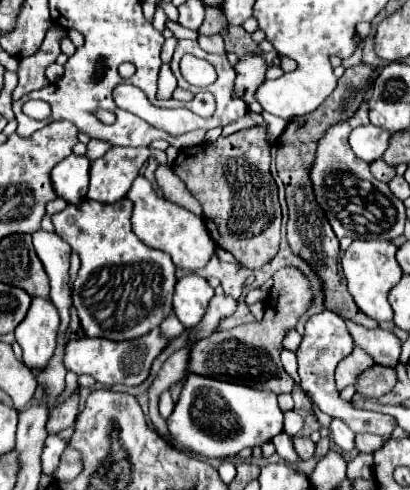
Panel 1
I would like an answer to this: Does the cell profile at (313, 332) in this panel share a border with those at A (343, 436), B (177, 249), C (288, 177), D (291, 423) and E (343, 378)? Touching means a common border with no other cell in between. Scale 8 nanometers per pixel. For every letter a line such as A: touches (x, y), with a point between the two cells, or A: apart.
A: touches (345, 424)
B: apart
C: touches (335, 313)
D: apart
E: touches (336, 366)

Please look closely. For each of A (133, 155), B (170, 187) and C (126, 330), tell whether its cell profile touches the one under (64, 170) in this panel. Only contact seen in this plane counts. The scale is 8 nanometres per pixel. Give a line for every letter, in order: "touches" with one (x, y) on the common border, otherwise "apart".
A: touches (88, 179)
B: apart
C: touches (78, 202)

